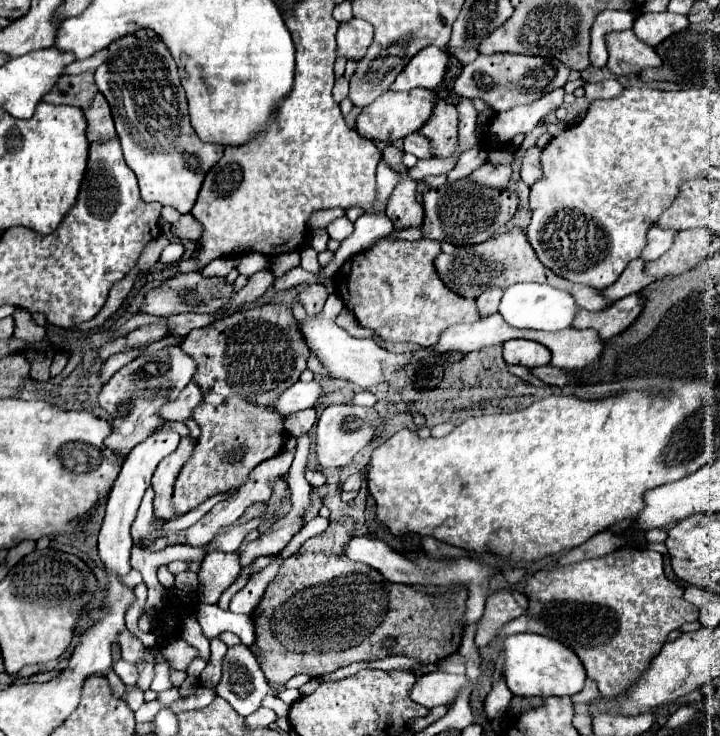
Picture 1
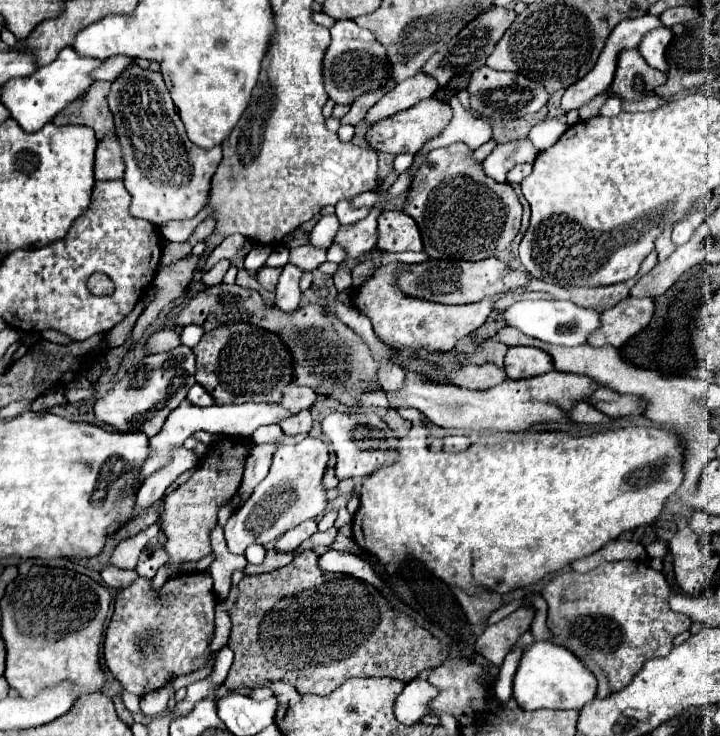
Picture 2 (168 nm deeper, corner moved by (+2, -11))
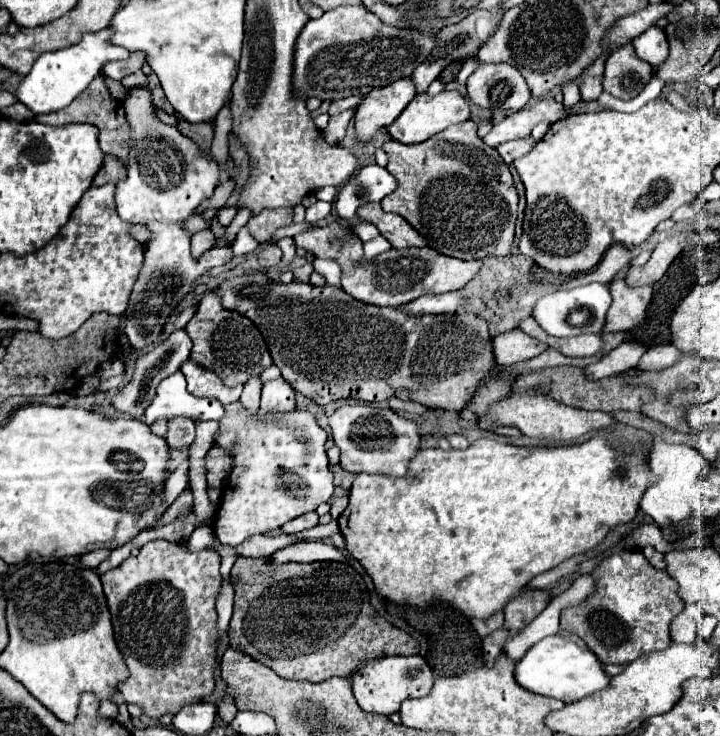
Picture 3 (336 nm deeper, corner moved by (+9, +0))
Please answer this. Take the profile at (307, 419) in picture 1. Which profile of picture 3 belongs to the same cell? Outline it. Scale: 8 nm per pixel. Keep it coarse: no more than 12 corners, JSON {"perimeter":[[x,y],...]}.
{"perimeter":[[191,358],[181,372],[197,398],[237,402],[243,386],[225,386],[219,376],[199,368]]}

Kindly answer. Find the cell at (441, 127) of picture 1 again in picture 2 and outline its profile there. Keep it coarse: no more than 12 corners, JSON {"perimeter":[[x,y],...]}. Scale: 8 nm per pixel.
{"perimeter":[[464,143],[430,151],[404,205],[434,259],[504,251],[522,205]]}

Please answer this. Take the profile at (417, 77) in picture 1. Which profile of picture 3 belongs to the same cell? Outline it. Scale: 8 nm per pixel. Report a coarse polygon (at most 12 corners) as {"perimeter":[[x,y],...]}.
{"perimeter":[[411,78],[369,92],[357,106],[355,138],[369,142],[413,100]]}

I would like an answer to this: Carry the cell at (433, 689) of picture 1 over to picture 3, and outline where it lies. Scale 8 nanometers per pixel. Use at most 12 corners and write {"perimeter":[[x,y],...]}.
{"perimeter":[[423,656],[375,658],[351,688],[371,714],[391,716],[433,688]]}

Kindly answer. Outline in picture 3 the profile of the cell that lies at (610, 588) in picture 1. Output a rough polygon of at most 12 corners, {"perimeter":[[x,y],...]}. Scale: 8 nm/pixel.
{"perimeter":[[641,550],[593,572],[561,614],[603,664],[671,646],[677,582]]}

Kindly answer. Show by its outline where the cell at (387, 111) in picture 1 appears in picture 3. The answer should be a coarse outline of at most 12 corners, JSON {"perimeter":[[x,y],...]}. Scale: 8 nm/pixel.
{"perimeter":[[457,90],[417,94],[387,126],[393,140],[425,142],[469,120]]}

